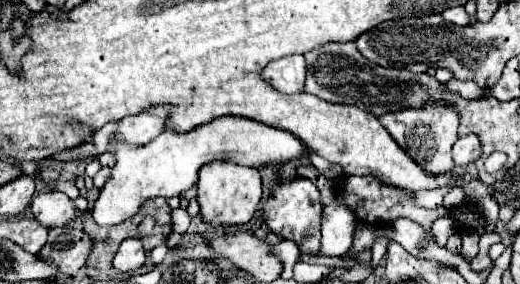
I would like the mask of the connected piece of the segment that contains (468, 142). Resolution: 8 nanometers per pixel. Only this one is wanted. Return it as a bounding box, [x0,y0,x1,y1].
[452,134,480,166]

